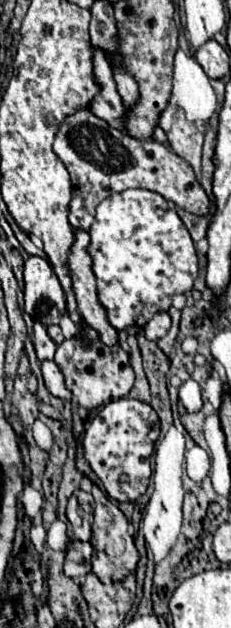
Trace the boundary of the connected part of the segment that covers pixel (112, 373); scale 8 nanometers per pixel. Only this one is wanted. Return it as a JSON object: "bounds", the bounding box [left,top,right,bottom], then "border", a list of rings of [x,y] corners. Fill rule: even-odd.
{"bounds":[55,329,133,411],"border":[[[87,329],[87,337],[91,339],[91,349],[83,349],[77,339],[65,339],[55,353],[55,363],[65,377],[65,387],[73,393],[73,399],[85,411],[93,411],[113,399],[127,397],[133,387],[133,369],[129,365],[129,355],[117,343],[115,347],[107,347],[97,339],[93,329]]]}

